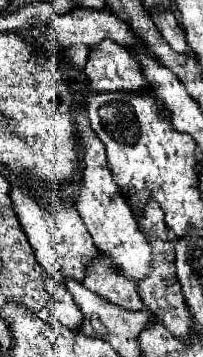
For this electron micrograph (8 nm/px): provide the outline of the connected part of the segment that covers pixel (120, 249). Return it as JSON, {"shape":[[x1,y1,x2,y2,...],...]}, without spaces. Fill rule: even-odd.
{"shape":[[74,108,76,124,80,132,80,146,82,146,82,180,80,182,67,182,62,184,60,192,64,201,73,202,80,212,80,218,84,220,96,248,112,258,114,266,120,270,122,276,126,276,132,282,140,282,150,274,152,266,152,248,148,238,140,232,136,216,132,208,128,206,126,198,122,196,120,188,114,184,114,178,110,178,110,170,106,164,106,152,102,148,102,142,94,136,92,128,88,126,88,116,84,108]]}

